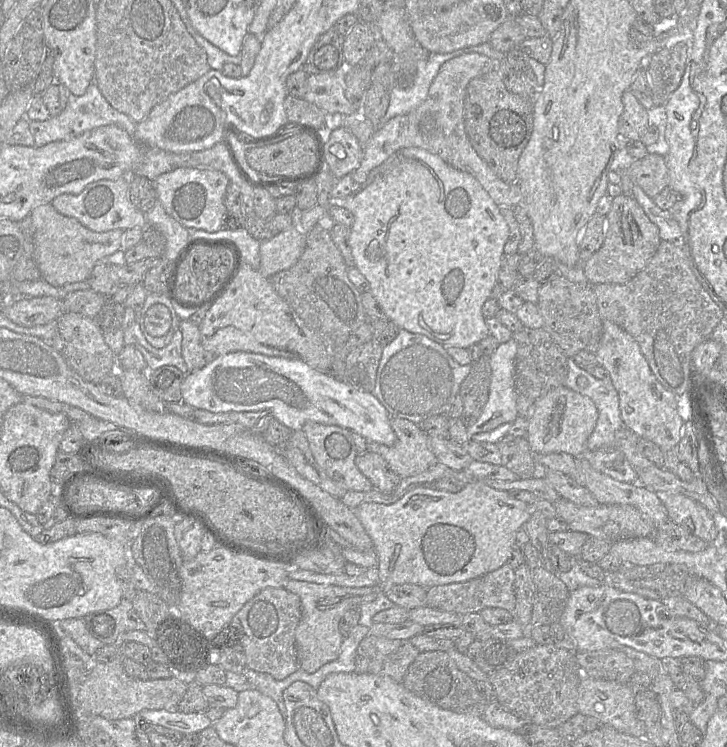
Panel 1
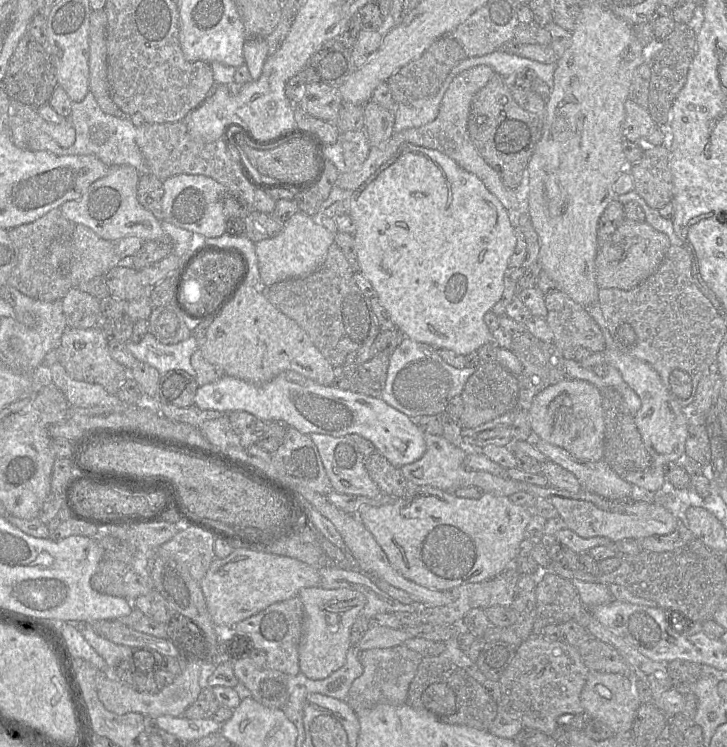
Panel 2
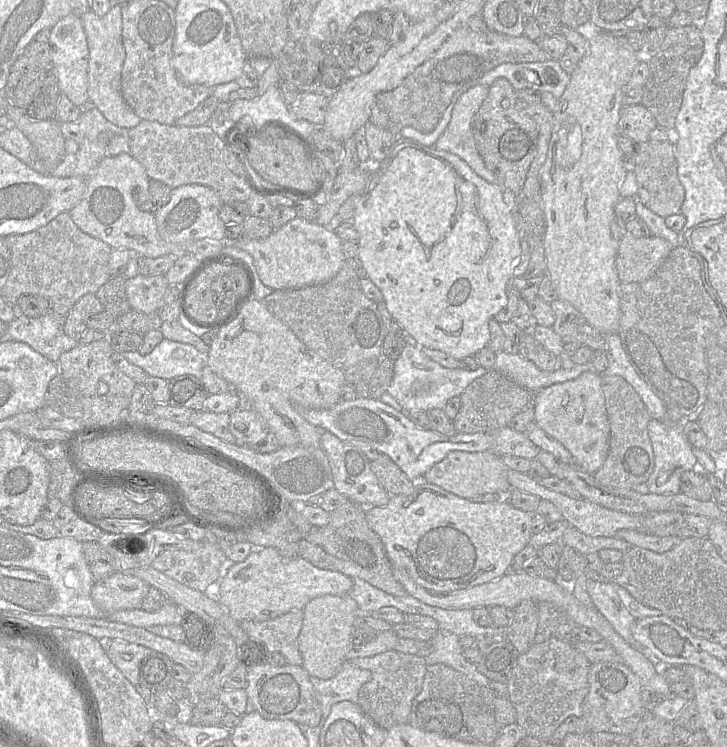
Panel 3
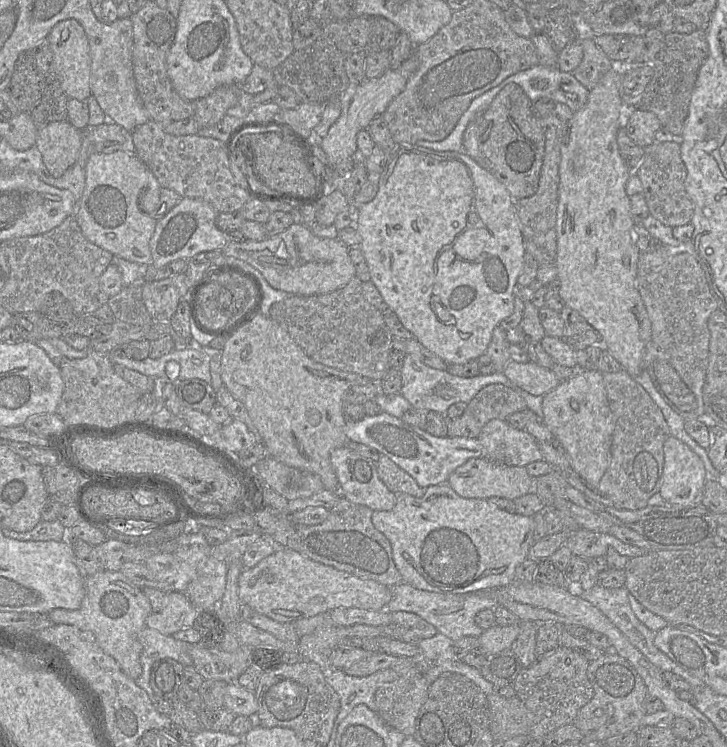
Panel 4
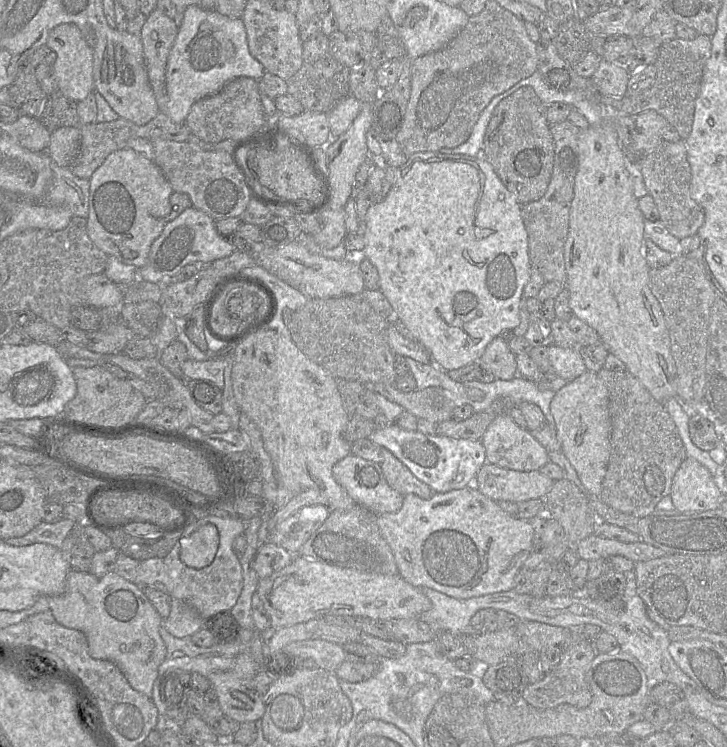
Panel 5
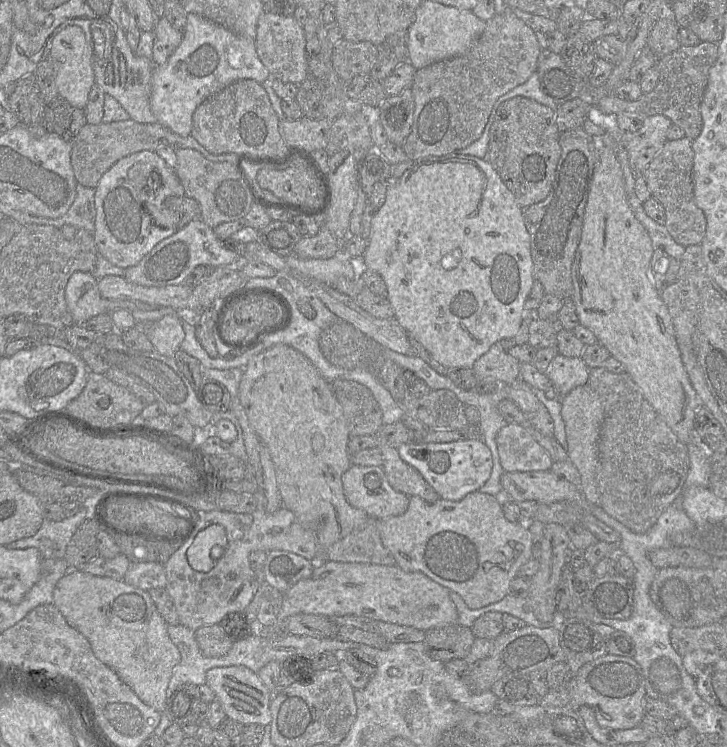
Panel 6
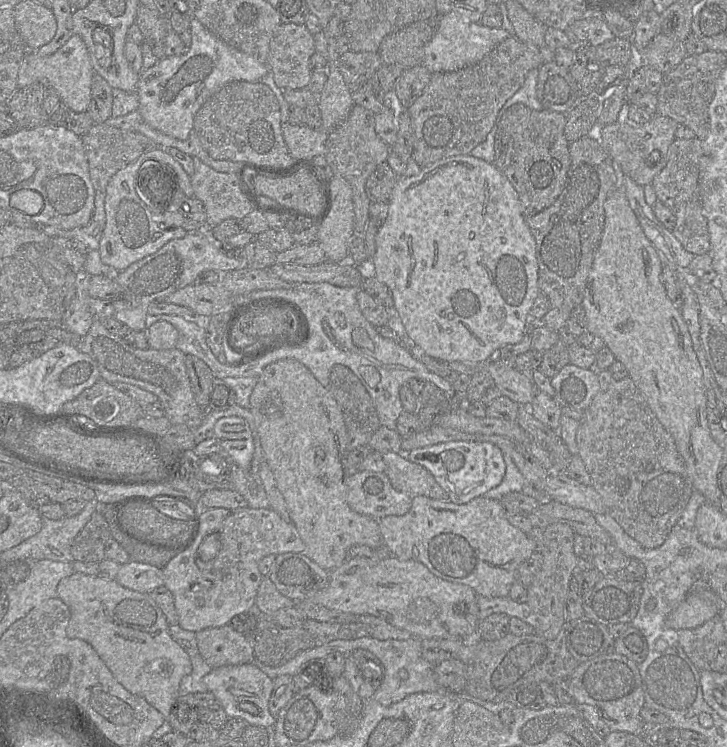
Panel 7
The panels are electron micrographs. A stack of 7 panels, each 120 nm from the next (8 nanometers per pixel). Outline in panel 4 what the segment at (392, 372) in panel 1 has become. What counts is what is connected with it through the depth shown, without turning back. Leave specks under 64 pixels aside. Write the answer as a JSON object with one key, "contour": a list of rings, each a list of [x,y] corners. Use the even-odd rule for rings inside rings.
{"contour":[[[406,354],[404,364],[400,370],[402,376],[402,388],[400,394],[384,395],[379,393],[375,400],[382,412],[401,418],[411,407],[420,411],[434,411],[446,414],[448,408],[457,402],[469,403],[471,399],[486,385],[492,383],[504,384],[515,388],[524,398],[527,408],[542,418],[543,396],[531,395],[516,387],[502,372],[494,372],[489,375],[479,374],[474,377],[459,377],[450,374],[446,370],[439,370],[424,364],[416,355]]]}

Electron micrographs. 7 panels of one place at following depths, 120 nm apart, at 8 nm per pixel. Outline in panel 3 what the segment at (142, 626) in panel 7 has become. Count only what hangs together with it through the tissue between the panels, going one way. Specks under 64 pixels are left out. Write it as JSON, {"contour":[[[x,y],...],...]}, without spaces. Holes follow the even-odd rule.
{"contour":[[[114,572],[95,581],[90,596],[104,614],[111,614],[118,610],[139,609],[149,588],[149,584],[130,572]]]}

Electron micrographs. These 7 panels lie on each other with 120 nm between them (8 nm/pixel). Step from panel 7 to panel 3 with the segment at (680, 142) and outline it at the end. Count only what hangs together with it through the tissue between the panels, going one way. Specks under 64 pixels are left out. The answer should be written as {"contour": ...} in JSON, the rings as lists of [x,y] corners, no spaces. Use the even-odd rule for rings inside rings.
{"contour":[[[648,141],[637,144],[641,145],[641,152],[632,167],[638,185],[637,195],[634,198],[640,200],[647,208],[664,219],[670,215],[681,213],[685,189],[678,178],[674,145],[668,141],[664,143]]]}

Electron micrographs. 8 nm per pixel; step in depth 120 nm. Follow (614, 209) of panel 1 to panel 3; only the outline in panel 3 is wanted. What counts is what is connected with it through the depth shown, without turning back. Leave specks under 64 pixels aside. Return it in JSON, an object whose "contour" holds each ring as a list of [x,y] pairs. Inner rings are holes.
{"contour":[[[624,233],[615,260],[620,283],[643,282],[654,276],[672,248],[662,237],[635,237]]]}

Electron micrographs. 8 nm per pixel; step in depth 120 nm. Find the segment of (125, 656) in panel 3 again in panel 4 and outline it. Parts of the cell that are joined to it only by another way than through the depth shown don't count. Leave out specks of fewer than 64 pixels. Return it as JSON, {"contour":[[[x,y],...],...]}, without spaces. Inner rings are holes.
{"contour":[[[147,627],[139,634],[139,641],[143,646],[140,656],[142,674],[135,682],[150,696],[155,695],[150,686],[151,668],[155,661],[171,658],[183,666],[193,665],[190,649],[194,644],[176,640],[172,636],[163,635]]]}

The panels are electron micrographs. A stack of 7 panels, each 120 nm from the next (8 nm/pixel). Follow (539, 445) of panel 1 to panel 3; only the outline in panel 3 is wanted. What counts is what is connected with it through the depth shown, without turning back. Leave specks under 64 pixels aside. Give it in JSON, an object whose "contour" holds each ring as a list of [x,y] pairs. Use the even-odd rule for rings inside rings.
{"contour":[[[586,371],[576,379],[555,383],[533,394],[534,422],[571,453],[576,469],[591,475],[597,472],[608,455],[610,442],[602,376]]]}

